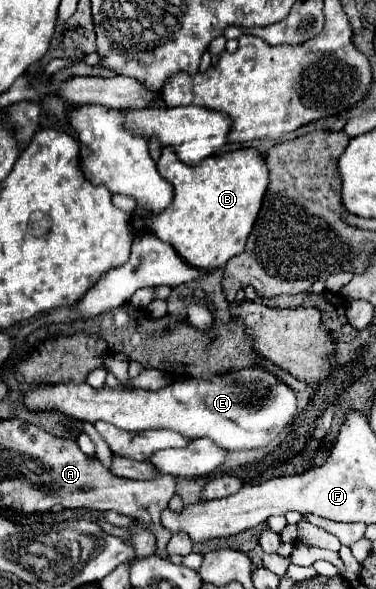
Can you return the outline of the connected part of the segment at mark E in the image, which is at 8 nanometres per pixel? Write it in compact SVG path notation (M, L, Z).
M241 369L233 371L221 377L215 377L213 381L201 381L201 379L177 379L173 385L159 389L159 391L147 391L147 389L133 389L133 387L101 387L93 389L89 383L63 383L63 385L47 385L33 391L27 391L23 397L23 407L31 413L41 411L59 411L67 417L79 419L79 421L107 421L119 429L125 431L145 431L145 429L175 429L187 437L209 437L217 445L221 445L227 451L241 451L241 449L253 449L253 447L265 447L269 445L293 419L297 409L295 391L279 381L273 373L265 369Z

